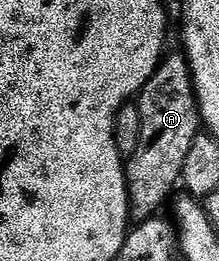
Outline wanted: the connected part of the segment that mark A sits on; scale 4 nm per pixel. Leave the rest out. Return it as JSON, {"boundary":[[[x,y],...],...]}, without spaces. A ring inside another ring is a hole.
{"boundary":[[[166,54],[135,102],[143,116],[143,133],[139,133],[139,149],[125,163],[125,180],[129,218],[138,224],[154,218],[160,212],[157,210],[172,200],[181,183],[187,152],[203,127],[197,93],[193,90],[193,74],[184,54]]]}

